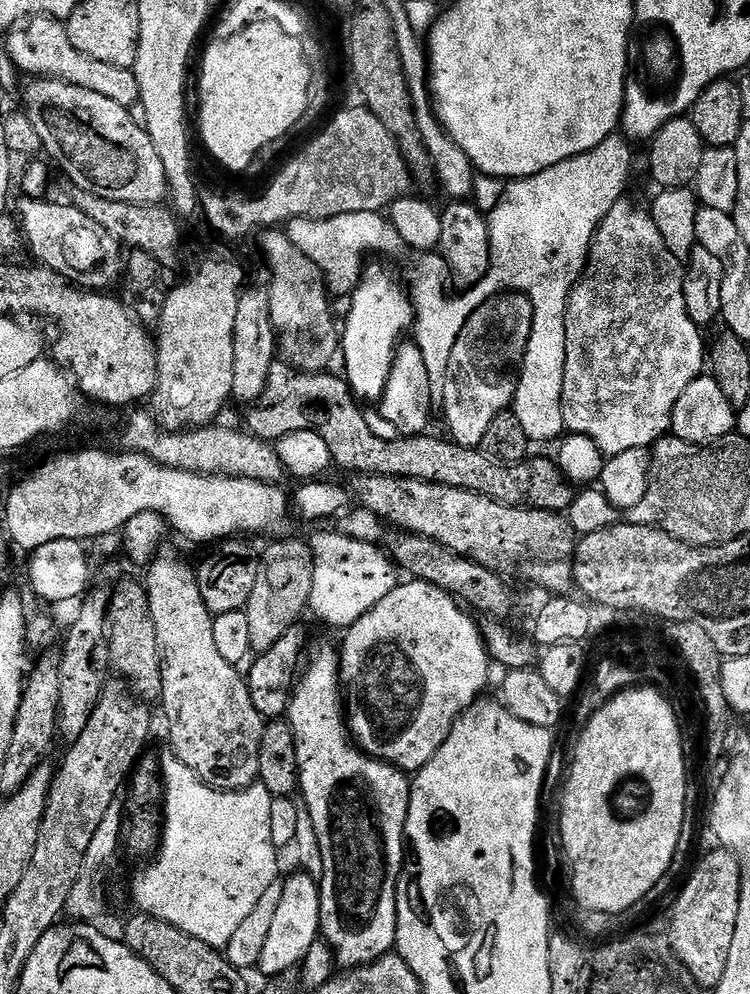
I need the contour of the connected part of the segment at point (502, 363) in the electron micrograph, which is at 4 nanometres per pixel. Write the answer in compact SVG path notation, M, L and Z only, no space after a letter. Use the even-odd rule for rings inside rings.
M504 291L500 295L491 296L487 302L480 304L474 314L470 314L468 320L464 321L462 330L458 334L458 340L454 342L454 350L450 350L450 362L448 363L448 377L444 380L444 391L442 399L444 399L444 420L448 423L447 435L453 444L458 446L466 446L467 448L479 448L482 437L486 434L486 430L490 426L490 422L494 422L494 418L498 418L498 414L509 411L513 407L516 399L516 382L518 379L518 369L520 361L524 359L524 351L528 345L528 338L532 333L532 304L527 297L519 291Z

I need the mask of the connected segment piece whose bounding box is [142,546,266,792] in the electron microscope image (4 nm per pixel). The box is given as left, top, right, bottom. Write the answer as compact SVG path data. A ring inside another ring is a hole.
M164 546L157 551L147 565L148 577L142 580L148 594L150 618L154 618L154 638L158 638L160 678L162 694L159 703L164 704L164 716L168 719L168 740L172 743L171 755L190 766L194 774L211 788L222 792L237 792L257 783L260 778L258 750L262 746L265 716L254 706L247 679L238 673L237 665L226 662L218 654L214 642L214 617L202 602L202 590L198 590L193 565L188 565L174 549Z

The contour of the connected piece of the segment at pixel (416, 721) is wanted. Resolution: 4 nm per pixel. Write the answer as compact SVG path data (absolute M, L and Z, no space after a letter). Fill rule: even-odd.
M409 579L407 583L401 583L390 594L386 594L386 598L382 598L382 602L375 604L369 612L362 614L362 618L358 618L358 622L354 622L354 626L347 628L343 633L344 645L339 645L338 651L340 654L342 700L346 705L346 723L356 747L364 755L372 757L373 760L382 760L385 764L393 764L395 768L399 768L405 774L415 774L426 766L426 762L430 762L434 758L434 754L438 754L442 742L450 734L456 719L469 706L477 703L478 697L481 695L479 692L488 684L490 659L481 636L481 625L479 623L476 625L471 620L473 617L461 607L456 597L449 592L443 592L438 586L430 586L421 580Z

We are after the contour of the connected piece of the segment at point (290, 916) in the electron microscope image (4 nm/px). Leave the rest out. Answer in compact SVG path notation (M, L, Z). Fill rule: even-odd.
M301 870L294 871L289 880L282 883L282 902L274 913L274 923L270 926L270 934L266 938L266 946L262 946L262 958L258 972L264 978L281 974L282 970L300 966L310 953L310 946L320 936L320 886L319 883Z

